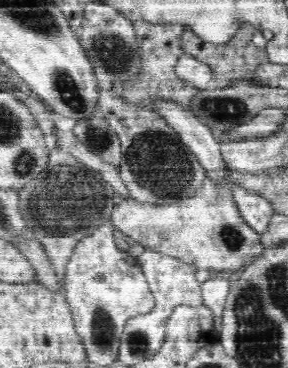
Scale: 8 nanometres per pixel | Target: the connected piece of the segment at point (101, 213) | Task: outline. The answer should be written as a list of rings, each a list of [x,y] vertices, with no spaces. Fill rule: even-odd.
[[[63,147],[49,152],[49,166],[18,192],[17,213],[29,237],[39,242],[51,263],[59,293],[65,296],[67,266],[80,239],[112,221],[116,191],[98,172],[79,162]]]

